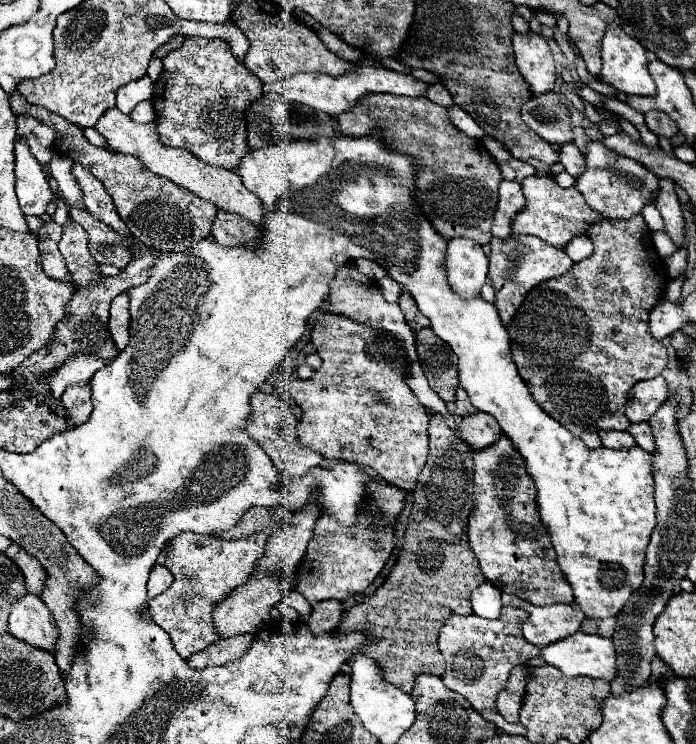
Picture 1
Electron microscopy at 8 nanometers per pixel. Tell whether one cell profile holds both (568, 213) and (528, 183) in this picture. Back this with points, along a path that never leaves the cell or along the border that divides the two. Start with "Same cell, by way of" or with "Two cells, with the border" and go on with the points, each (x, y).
Same cell, by way of (558, 205)

